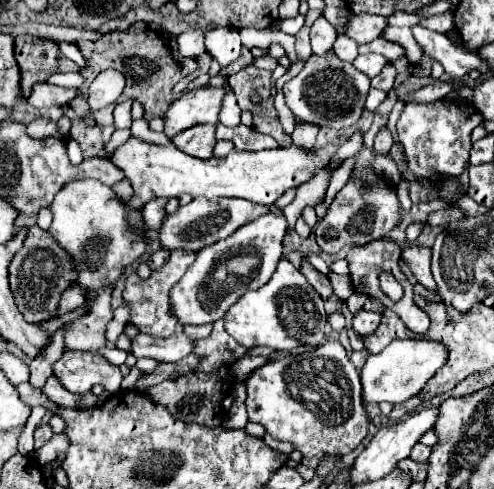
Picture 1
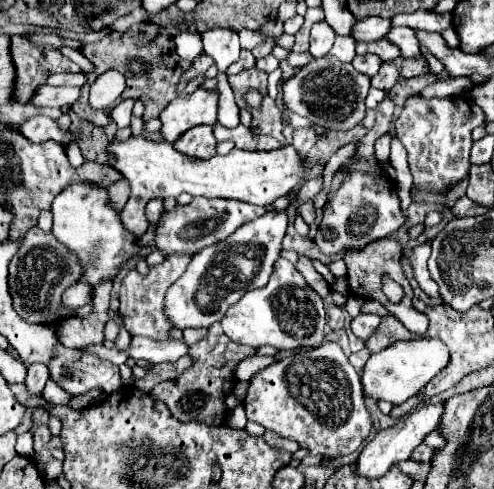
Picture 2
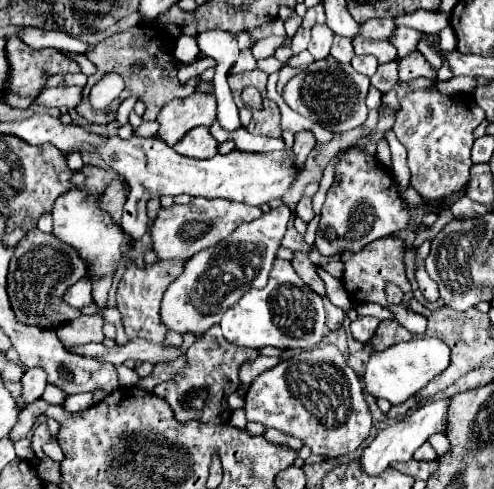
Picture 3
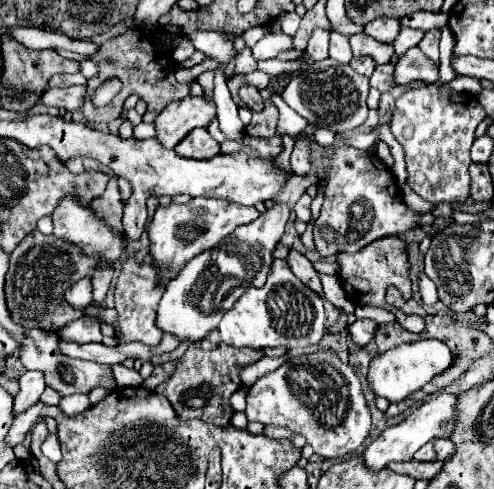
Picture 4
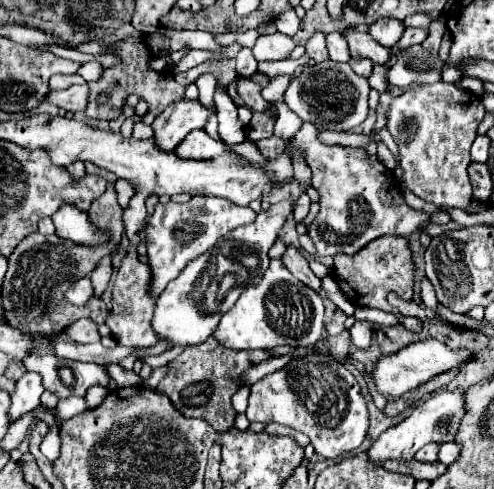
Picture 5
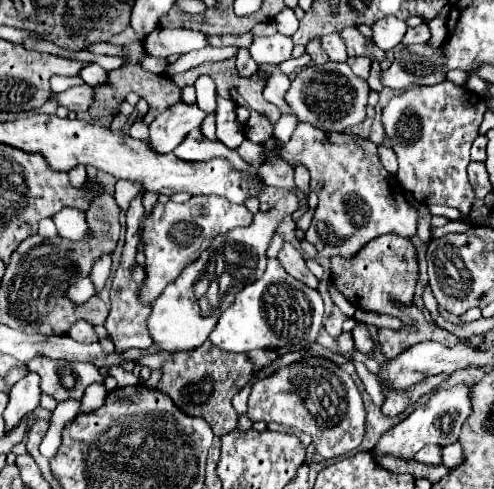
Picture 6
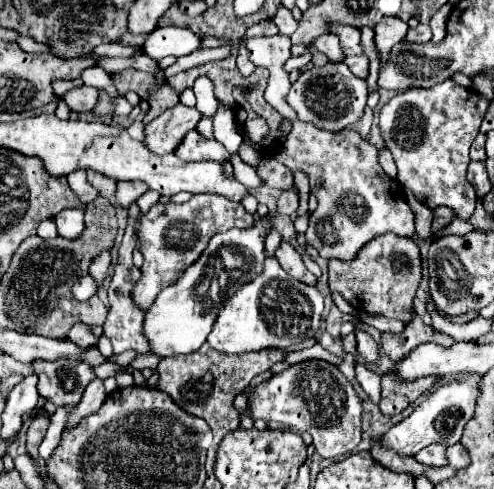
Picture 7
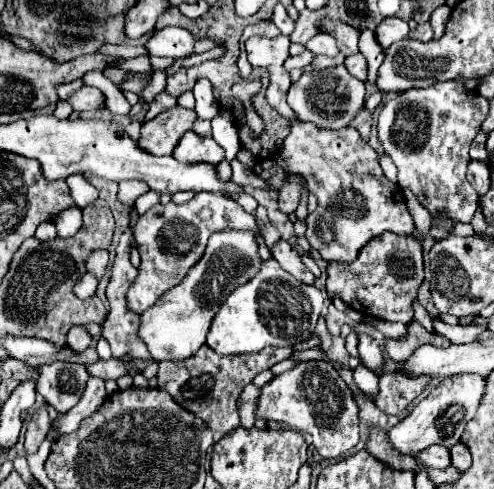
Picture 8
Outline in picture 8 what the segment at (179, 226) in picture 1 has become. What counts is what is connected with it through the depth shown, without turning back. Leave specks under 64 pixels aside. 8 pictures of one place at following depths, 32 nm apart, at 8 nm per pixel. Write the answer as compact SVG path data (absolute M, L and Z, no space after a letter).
M200 192L186 204L156 204L146 214L138 216L132 230L142 256L142 264L138 268L138 278L128 290L128 306L134 312L148 310L164 290L176 286L184 278L188 268L192 268L192 264L200 260L208 238L214 232L222 232L228 228L256 230L256 220L234 200L212 192Z

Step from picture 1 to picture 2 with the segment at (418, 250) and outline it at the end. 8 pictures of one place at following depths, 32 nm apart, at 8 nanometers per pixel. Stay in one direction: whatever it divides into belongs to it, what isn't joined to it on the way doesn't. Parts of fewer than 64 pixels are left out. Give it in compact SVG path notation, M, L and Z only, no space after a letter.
M422 244L422 246L414 246L414 248L406 248L404 256L410 260L414 276L420 284L420 288L430 294L430 296L438 296L438 284L432 280L430 272L428 272L428 258L430 258L430 244Z

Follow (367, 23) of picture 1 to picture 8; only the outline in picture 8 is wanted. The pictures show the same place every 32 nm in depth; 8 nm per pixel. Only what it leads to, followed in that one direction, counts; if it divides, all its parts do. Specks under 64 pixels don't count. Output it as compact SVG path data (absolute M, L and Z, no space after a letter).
M384 18L375 30L376 40L385 51L398 40L404 40L408 34L408 22L400 18Z

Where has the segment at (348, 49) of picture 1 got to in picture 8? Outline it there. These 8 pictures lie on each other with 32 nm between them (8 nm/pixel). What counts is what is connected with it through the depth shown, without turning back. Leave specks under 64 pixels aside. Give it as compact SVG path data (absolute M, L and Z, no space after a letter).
M322 32L322 34L316 34L314 38L310 38L306 42L306 48L312 52L312 54L324 54L324 56L338 56L340 50L336 46L336 38Z

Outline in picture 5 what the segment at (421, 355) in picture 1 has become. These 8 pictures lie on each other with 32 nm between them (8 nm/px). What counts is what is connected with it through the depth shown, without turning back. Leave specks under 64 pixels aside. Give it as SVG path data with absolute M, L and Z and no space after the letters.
M420 340L420 342L414 342L414 344L408 344L408 346L400 348L398 352L390 352L390 354L380 356L376 360L374 370L370 372L370 376L372 376L374 384L376 384L376 390L382 396L386 396L386 398L402 398L406 392L416 390L420 384L428 382L432 376L448 372L456 364L466 362L466 360L470 360L468 352L450 350L446 344L442 344L438 340Z

